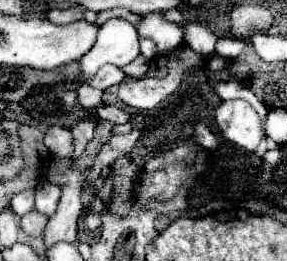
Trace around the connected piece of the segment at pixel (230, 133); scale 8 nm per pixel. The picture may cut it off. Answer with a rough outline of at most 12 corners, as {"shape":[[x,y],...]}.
{"shape":[[223,101],[215,123],[227,141],[255,151],[263,139],[257,111]]}

